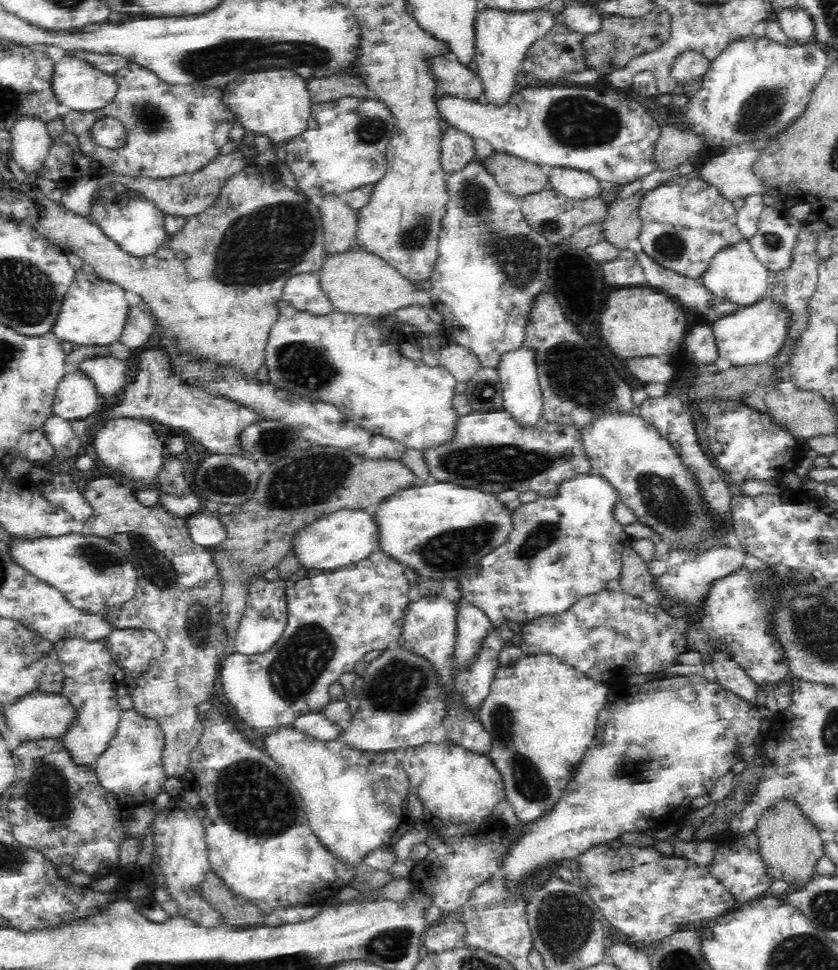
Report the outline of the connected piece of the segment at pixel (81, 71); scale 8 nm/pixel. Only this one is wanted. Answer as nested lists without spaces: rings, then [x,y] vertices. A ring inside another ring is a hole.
[[[64,57],[53,63],[50,86],[62,109],[78,112],[102,108],[114,98],[117,91],[117,82],[113,75],[100,72],[93,66],[72,57]]]

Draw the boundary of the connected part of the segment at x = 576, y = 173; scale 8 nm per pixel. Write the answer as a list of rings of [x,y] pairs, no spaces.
[[[549,167],[548,185],[572,200],[599,196],[599,180],[590,173],[570,167]]]

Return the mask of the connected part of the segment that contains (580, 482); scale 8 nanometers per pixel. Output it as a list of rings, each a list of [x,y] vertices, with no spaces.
[[[590,470],[564,480],[554,496],[539,496],[522,504],[514,511],[514,532],[510,540],[463,574],[463,598],[484,609],[492,624],[497,625],[504,619],[528,622],[540,613],[562,612],[579,596],[600,592],[610,580],[620,576],[622,552],[632,540],[626,533],[626,525],[614,513],[618,501],[620,493],[613,482],[606,475]]]

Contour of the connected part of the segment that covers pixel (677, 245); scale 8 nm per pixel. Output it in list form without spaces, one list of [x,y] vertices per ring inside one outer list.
[[[695,175],[678,176],[662,186],[649,190],[645,200],[642,200],[640,217],[644,220],[644,224],[638,238],[642,249],[664,268],[694,278],[704,274],[715,252],[743,239],[737,226],[738,214],[733,200],[726,197],[718,185],[708,184]]]

